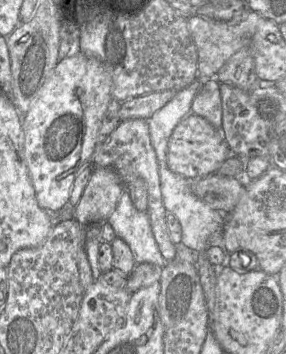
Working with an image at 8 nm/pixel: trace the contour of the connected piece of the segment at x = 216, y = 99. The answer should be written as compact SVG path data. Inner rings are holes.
M215 80L205 82L195 95L191 112L206 119L214 128L222 127L222 100L219 84Z

